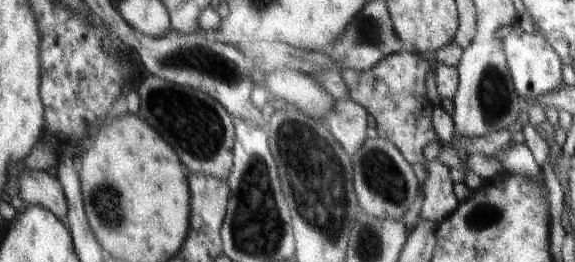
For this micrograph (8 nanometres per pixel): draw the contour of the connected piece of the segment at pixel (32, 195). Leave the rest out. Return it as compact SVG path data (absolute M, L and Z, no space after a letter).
M25 170L19 176L19 196L27 204L43 205L61 216L61 220L67 220L67 199L58 181L51 177L45 170Z

